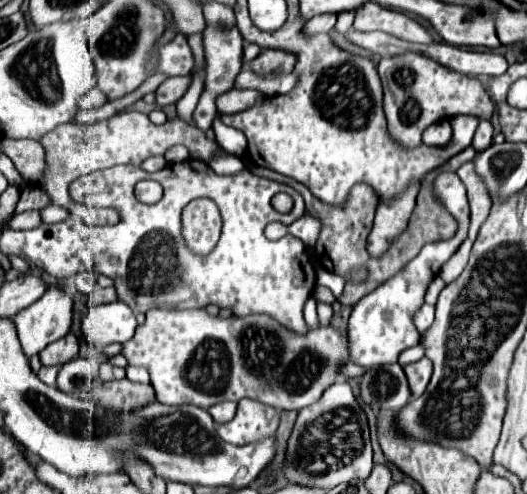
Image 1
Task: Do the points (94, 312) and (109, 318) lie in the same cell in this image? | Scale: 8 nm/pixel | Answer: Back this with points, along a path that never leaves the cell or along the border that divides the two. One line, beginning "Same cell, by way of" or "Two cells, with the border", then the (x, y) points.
Same cell, by way of (101, 318)

